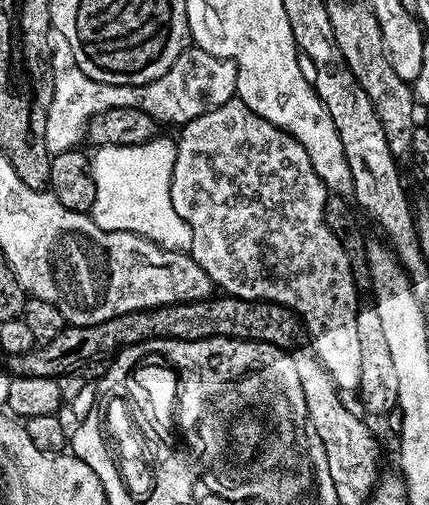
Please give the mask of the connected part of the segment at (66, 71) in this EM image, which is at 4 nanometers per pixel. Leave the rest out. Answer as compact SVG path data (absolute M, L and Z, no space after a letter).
M49 30L46 47L50 52L52 72L52 104L46 117L46 149L51 156L73 150L79 144L76 142L85 138L88 122L106 109L133 107L150 113L157 124L183 125L236 95L236 66L232 60L214 57L214 53L206 53L195 45L185 47L178 61L174 61L174 65L162 73L162 77L141 87L106 85L86 77L70 53L70 41L66 41L62 33Z

